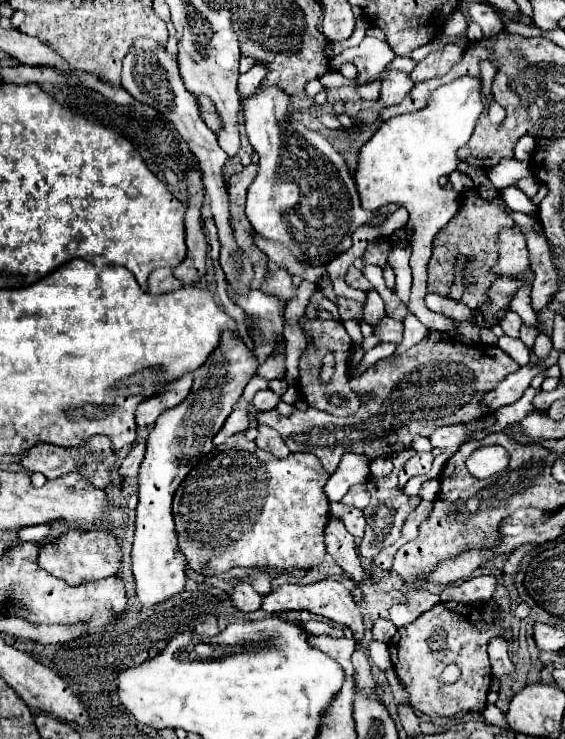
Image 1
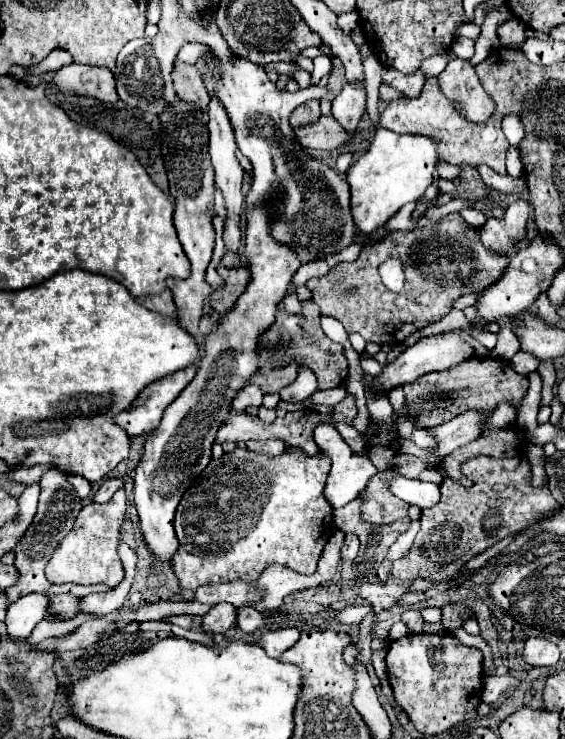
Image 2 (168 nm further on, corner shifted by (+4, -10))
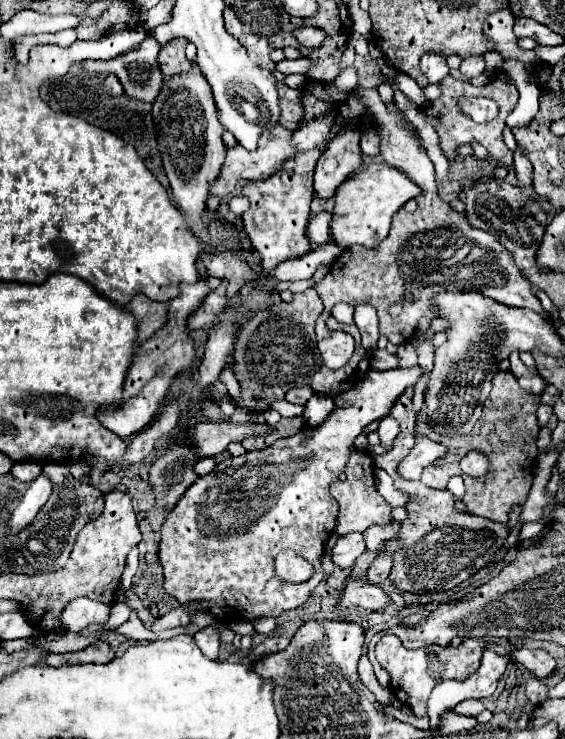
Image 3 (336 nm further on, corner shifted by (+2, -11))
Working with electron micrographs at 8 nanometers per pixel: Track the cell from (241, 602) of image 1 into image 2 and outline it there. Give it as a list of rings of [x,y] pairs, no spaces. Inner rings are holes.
[[[218,603],[208,615],[202,619],[202,629],[210,635],[226,633],[236,625],[236,607],[230,603]]]

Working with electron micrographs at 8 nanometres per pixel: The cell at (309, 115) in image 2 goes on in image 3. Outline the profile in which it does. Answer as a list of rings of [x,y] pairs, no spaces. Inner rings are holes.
[[[278,82],[280,92],[280,124],[284,128],[298,128],[302,116],[304,116],[304,104],[302,104],[302,90],[292,90],[286,84]]]

